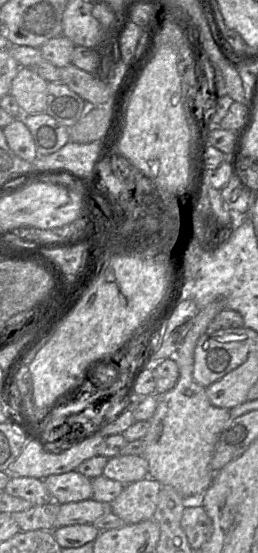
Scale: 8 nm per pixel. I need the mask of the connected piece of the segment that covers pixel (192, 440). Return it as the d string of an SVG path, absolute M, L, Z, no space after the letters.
M218 296L200 309L191 321L191 326L174 355L179 367L178 381L171 390L157 396L157 407L149 419L150 427L144 436L143 457L148 462L147 477L157 480L162 486L174 488L184 499L201 497L211 485L215 473L211 471L210 461L215 443L231 419L231 409L212 405L206 388L196 383L192 375L197 341L210 322L224 309L226 298Z

